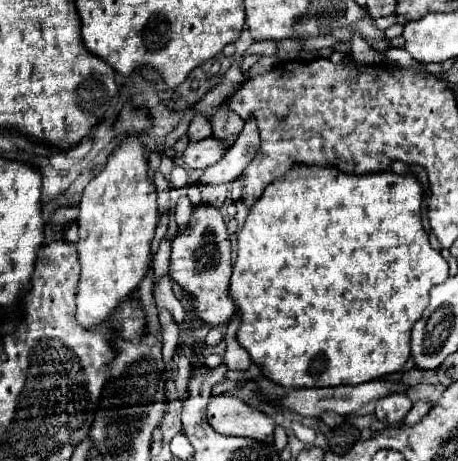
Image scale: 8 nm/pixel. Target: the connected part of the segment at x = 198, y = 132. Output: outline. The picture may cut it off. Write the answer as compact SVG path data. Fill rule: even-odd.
M194 113L192 121L190 121L190 127L188 127L188 139L190 141L200 141L204 137L210 137L212 135L212 129L210 129L210 121L206 119L204 113Z

